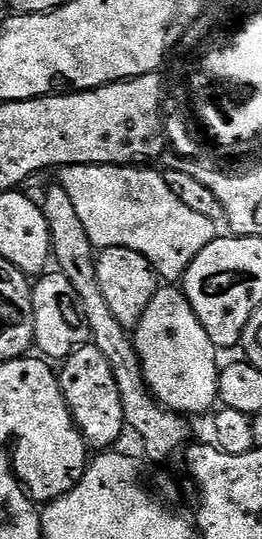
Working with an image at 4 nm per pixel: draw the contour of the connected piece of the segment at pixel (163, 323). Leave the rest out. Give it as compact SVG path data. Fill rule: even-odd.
M159 286L148 309L144 309L144 317L138 323L132 338L142 362L146 384L150 386L150 394L169 411L177 411L183 417L191 417L190 415L198 417L209 412L218 403L219 352L212 345L208 333L204 333L204 325L200 325L192 305L186 299L185 290L178 288L177 291L174 287L177 286Z

